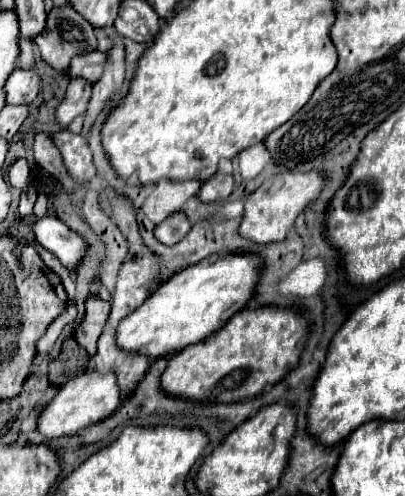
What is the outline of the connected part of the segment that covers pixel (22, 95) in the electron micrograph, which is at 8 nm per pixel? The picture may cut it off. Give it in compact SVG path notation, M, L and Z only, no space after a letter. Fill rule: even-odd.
M17 68L9 76L5 92L7 92L7 104L31 104L37 100L41 92L41 80L35 70Z

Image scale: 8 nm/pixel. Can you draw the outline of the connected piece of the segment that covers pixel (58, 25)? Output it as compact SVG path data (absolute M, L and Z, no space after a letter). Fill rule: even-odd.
M69 4L53 8L45 30L35 38L41 58L57 72L67 72L75 56L97 50L93 26L81 18Z

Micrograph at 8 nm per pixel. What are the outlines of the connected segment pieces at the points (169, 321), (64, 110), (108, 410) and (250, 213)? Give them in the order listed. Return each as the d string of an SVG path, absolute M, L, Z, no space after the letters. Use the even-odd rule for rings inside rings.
M213 254L157 286L145 300L145 306L137 308L119 324L117 346L153 358L177 354L221 330L233 314L245 308L253 296L253 286L257 286L257 258L249 258L249 254Z
M75 78L69 82L67 96L57 108L59 126L69 126L77 116L87 112L89 100L93 94L93 82L85 82L85 78Z
M87 370L85 374L71 378L57 392L57 396L41 412L39 422L37 422L37 428L47 438L67 436L67 434L73 434L73 432L81 430L81 428L85 428L85 426L91 426L91 424L95 424L99 420L105 420L121 404L123 404L123 398L121 398L121 388L117 386L117 374L113 374L113 372L101 374L97 370Z
M309 170L309 172L279 172L265 180L249 198L243 212L243 222L239 226L241 236L253 240L253 242L279 242L287 236L289 228L295 224L297 216L309 206L313 200L317 200L317 194L325 188L325 170Z

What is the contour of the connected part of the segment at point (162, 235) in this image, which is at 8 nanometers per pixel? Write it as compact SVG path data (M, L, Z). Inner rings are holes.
M173 214L163 224L159 224L155 228L155 236L163 244L175 244L175 242L179 242L189 232L189 228L191 228L189 220L183 214Z

